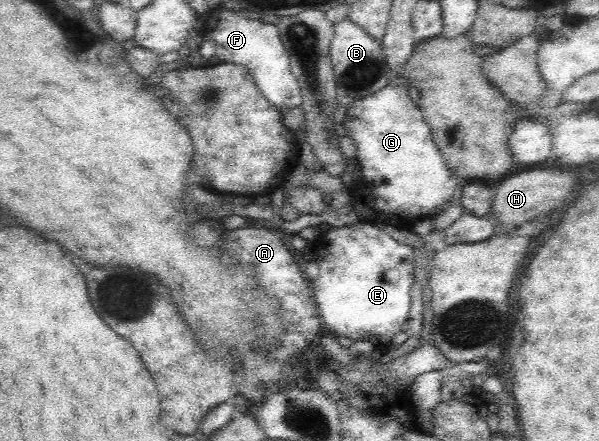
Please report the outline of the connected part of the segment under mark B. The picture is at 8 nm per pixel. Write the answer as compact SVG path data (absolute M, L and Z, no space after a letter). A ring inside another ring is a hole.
M349 19L334 24L330 54L338 93L342 99L362 98L375 93L383 89L393 77L383 53L382 43L378 39L373 39L360 25Z

